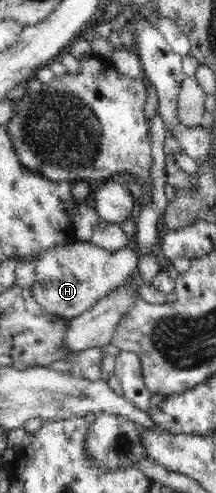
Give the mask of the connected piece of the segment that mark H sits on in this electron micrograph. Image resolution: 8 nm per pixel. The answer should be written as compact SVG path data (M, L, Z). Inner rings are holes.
M76 238L73 239L75 241L72 243L63 243L61 246L47 249L38 254L35 279L31 287L31 293L33 293L37 304L41 305L45 311L55 313L55 315L67 320L71 320L82 312L89 310L102 296L124 283L136 270L137 264L137 254L131 248L123 247L115 252L107 252L107 250L97 247L91 240L80 241Z

